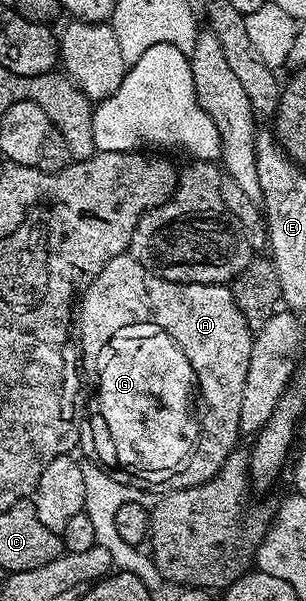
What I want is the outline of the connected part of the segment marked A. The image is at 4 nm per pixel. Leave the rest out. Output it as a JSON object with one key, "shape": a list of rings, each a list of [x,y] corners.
{"shape":[[[120,253],[114,259],[110,259],[110,263],[106,263],[106,267],[102,267],[102,271],[98,271],[98,275],[90,283],[90,287],[79,298],[78,301],[78,353],[81,358],[96,357],[99,358],[105,352],[110,343],[110,339],[122,327],[133,325],[134,323],[150,323],[162,327],[162,331],[166,331],[176,341],[176,346],[186,355],[186,359],[190,363],[194,374],[195,384],[198,386],[198,401],[204,404],[204,413],[198,417],[198,434],[196,442],[196,456],[198,462],[194,465],[194,476],[188,479],[191,485],[201,485],[210,479],[214,479],[214,475],[218,475],[220,467],[226,463],[226,459],[232,454],[233,449],[237,448],[238,441],[241,438],[240,431],[240,415],[242,413],[242,387],[246,387],[246,367],[250,367],[250,347],[252,346],[252,338],[254,330],[246,323],[246,319],[242,319],[242,311],[238,311],[238,305],[234,303],[234,295],[228,285],[199,285],[198,283],[174,283],[162,279],[156,273],[151,273],[146,267],[142,267],[142,263],[138,263],[138,259],[134,259],[128,253]]]}

